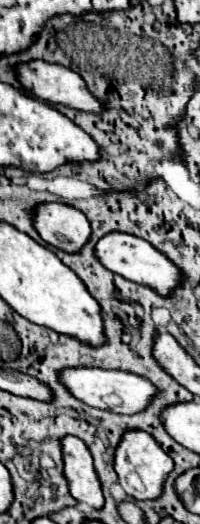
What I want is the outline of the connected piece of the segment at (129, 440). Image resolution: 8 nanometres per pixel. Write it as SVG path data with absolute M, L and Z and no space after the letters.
M128 428L122 434L120 444L114 452L114 470L118 474L118 482L124 488L124 492L136 500L152 500L158 498L162 492L162 484L166 474L172 470L172 458L164 454L164 450L156 444L156 440L138 428Z

